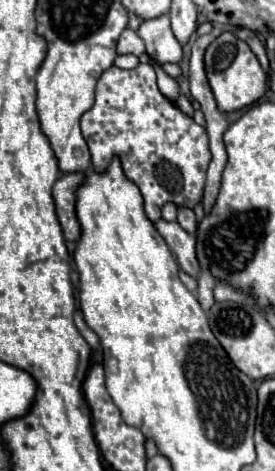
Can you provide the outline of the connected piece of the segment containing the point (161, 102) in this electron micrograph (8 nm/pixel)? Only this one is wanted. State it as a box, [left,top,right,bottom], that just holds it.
[82,64,212,220]

